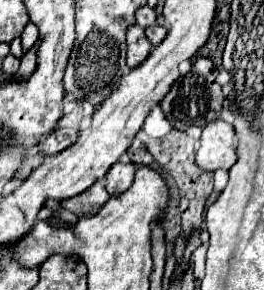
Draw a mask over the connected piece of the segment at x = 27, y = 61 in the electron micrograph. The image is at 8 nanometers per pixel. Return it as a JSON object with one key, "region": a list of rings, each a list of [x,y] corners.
{"region":[[[38,43],[22,57],[22,63],[20,63],[20,71],[16,73],[16,77],[20,77],[20,79],[26,79],[32,71],[34,71],[34,67],[36,67],[36,61],[34,61],[34,53],[36,53],[36,47],[38,47]]]}

